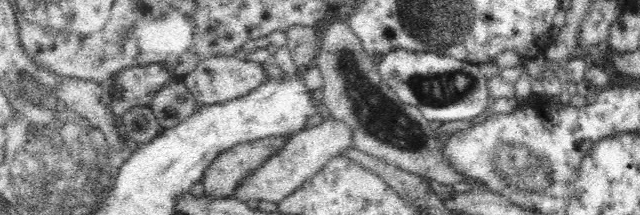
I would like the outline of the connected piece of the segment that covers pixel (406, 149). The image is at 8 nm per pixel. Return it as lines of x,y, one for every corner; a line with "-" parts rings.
347,19
334,21
319,32
322,47
313,65
324,78
323,101
330,116
352,129
352,148
442,185
462,181
456,170
441,158
442,143
436,139
429,121
417,107
399,101
396,93
381,79
376,61
353,35

